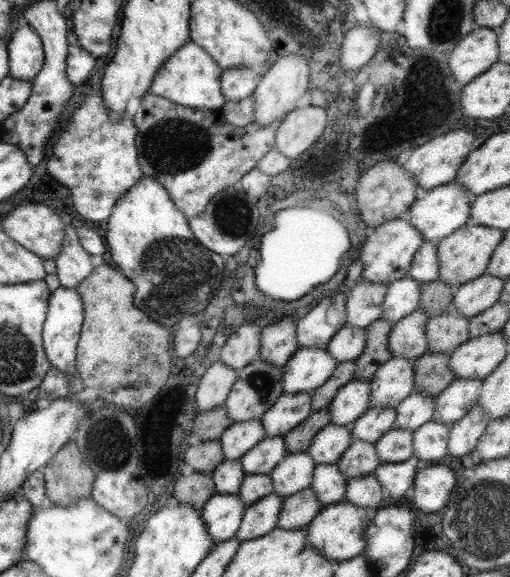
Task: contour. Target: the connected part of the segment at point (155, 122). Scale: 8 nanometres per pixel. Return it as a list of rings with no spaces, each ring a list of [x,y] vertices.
[[[145,93],[141,97],[140,105],[133,115],[133,124],[137,126],[134,144],[137,148],[137,165],[143,176],[155,178],[159,184],[167,190],[169,198],[175,208],[189,219],[195,214],[203,212],[209,199],[219,193],[219,190],[237,183],[247,170],[255,168],[257,162],[274,147],[275,129],[279,127],[281,118],[261,126],[253,122],[248,127],[236,128],[236,131],[218,131],[216,127],[223,121],[220,110],[207,108],[181,107],[173,105],[167,98]]]

